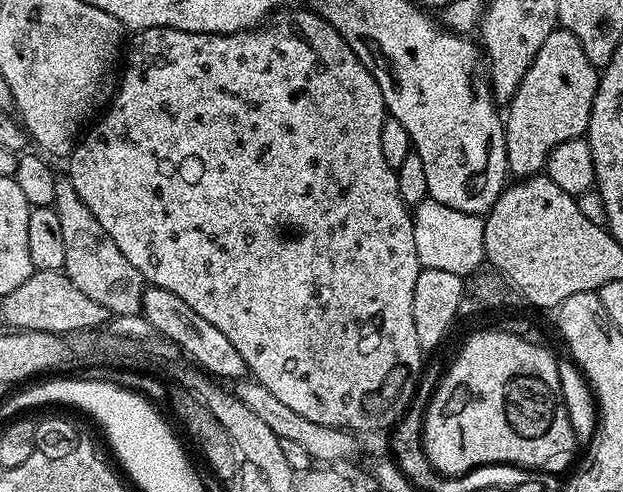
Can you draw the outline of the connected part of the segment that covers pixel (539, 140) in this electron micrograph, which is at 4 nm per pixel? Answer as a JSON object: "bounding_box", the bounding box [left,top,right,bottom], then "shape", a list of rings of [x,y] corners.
{"bounding_box":[505,28,600,178],"shape":[[[563,28],[555,31],[541,42],[541,50],[537,50],[537,58],[529,66],[525,78],[521,78],[521,86],[513,94],[513,98],[505,108],[505,131],[507,133],[507,167],[515,178],[526,178],[540,175],[546,169],[547,155],[561,142],[580,139],[589,126],[589,118],[593,110],[593,100],[599,86],[600,69],[585,58],[585,50],[581,50],[581,42],[573,38]]]}

